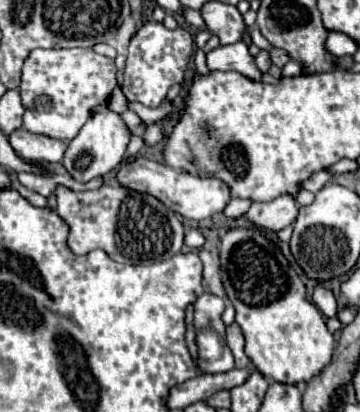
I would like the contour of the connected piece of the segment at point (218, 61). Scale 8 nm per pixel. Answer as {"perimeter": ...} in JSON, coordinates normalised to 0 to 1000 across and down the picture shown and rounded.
{"perimeter":[[[664,100],[647,109],[608,109],[603,119],[575,129],[575,163],[586,172],[664,172],[681,187],[719,197],[725,192],[725,172],[708,163],[703,138],[686,124],[686,104]]]}

